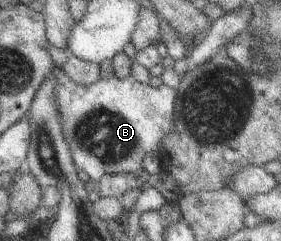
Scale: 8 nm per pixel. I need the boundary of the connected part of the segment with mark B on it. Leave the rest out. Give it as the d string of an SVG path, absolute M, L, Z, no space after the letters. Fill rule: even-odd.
M55 66L49 75L54 79L53 103L73 167L76 171L85 173L94 183L105 175L140 171L146 153L158 151L161 142L173 131L173 112L177 97L174 88L163 84L150 87L149 84L135 81L130 75L116 78L113 73L92 84L76 84Z

